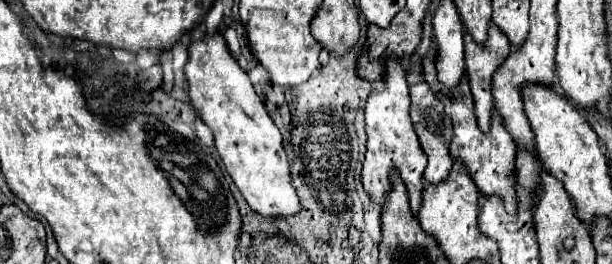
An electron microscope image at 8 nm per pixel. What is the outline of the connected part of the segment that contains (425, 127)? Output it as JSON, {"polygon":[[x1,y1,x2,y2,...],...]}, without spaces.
{"polygon":[[426,83,412,85,410,87,410,99,412,99,412,107,410,107,412,123,414,123,416,135,420,139,420,145,428,157,428,167,424,171,424,179,428,183,442,183,452,169,452,157,448,153,448,145,452,139,452,121,444,113,444,105,434,97,434,93,430,91,430,87]]}

